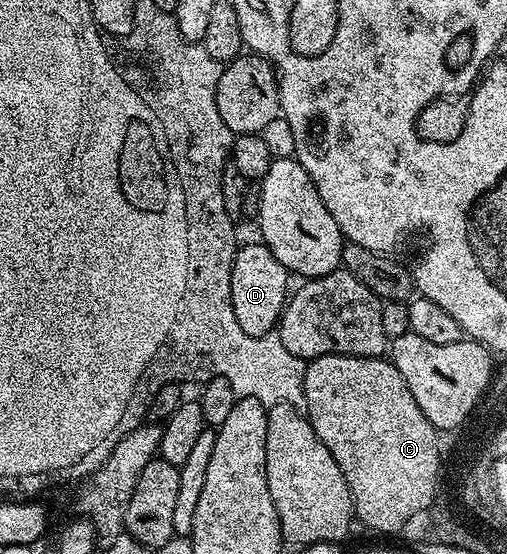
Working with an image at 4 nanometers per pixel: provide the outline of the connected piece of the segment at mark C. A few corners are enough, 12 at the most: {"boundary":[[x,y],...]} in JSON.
{"boundary":[[385,357],[306,362],[304,413],[359,523],[428,502],[432,424]]}

